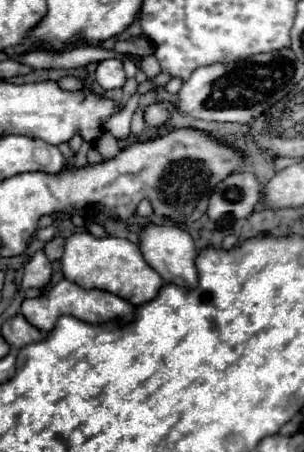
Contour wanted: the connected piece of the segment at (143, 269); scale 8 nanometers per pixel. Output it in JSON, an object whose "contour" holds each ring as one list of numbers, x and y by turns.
{"contour":[[75,233,65,241,65,253,61,257,63,277,71,283,77,283,83,289,103,289,115,293,135,307,149,303,163,287,161,275,147,265,139,247,129,239,121,237,93,237,91,233]]}

